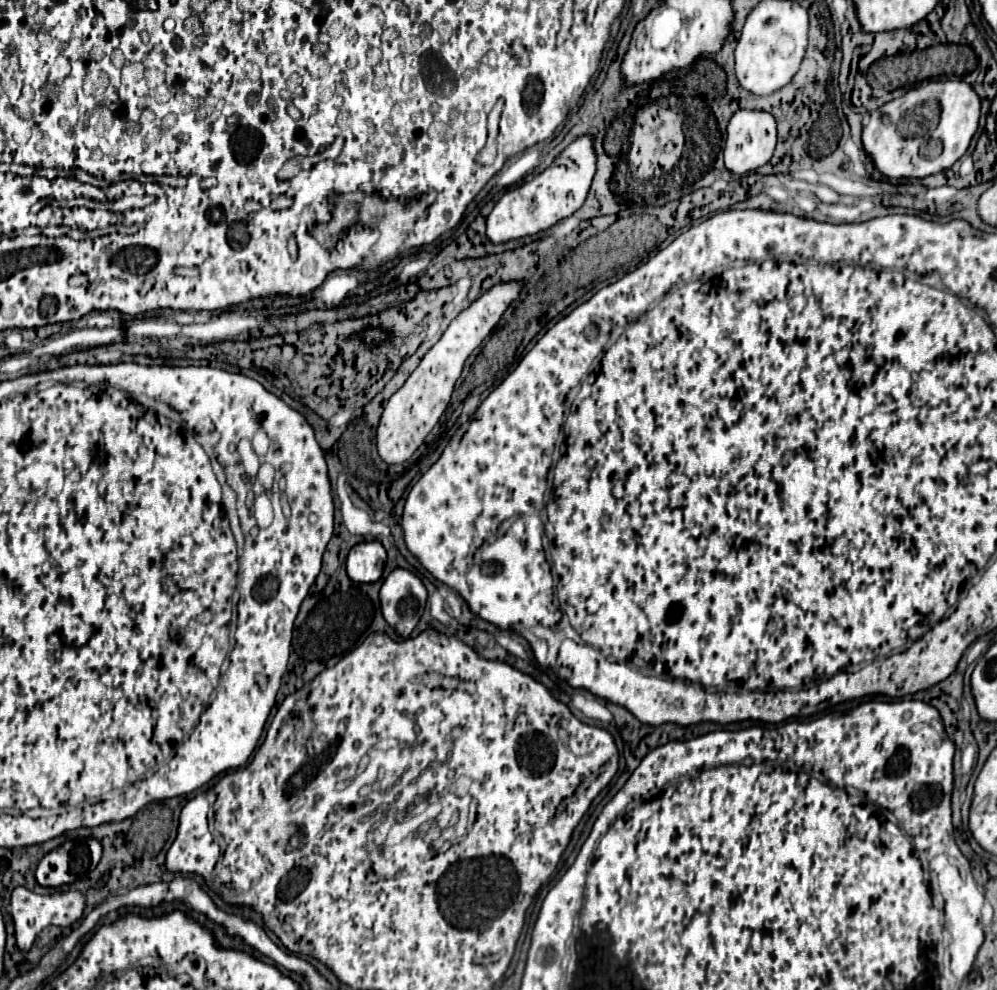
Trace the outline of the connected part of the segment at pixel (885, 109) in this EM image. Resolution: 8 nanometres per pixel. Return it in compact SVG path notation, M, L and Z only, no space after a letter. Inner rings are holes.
M957 76L929 80L871 112L869 124L863 128L863 146L881 174L889 178L923 178L951 168L967 152L979 130L979 118L981 98L971 84ZM929 140L939 140L943 150L925 150L921 154Z

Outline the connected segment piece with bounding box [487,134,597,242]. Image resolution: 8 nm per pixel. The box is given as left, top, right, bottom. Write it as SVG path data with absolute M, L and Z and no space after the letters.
M583 134L573 140L541 174L533 176L527 184L519 184L509 188L495 204L491 214L487 216L487 238L491 242L507 242L523 236L537 234L541 230L551 228L559 220L571 216L585 202L591 180L597 170L595 156L595 138L593 134Z

